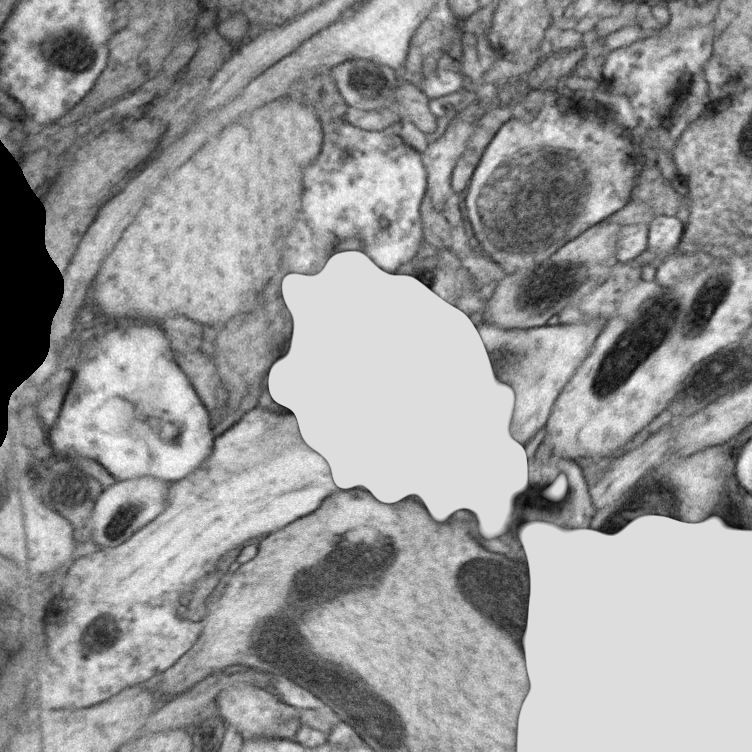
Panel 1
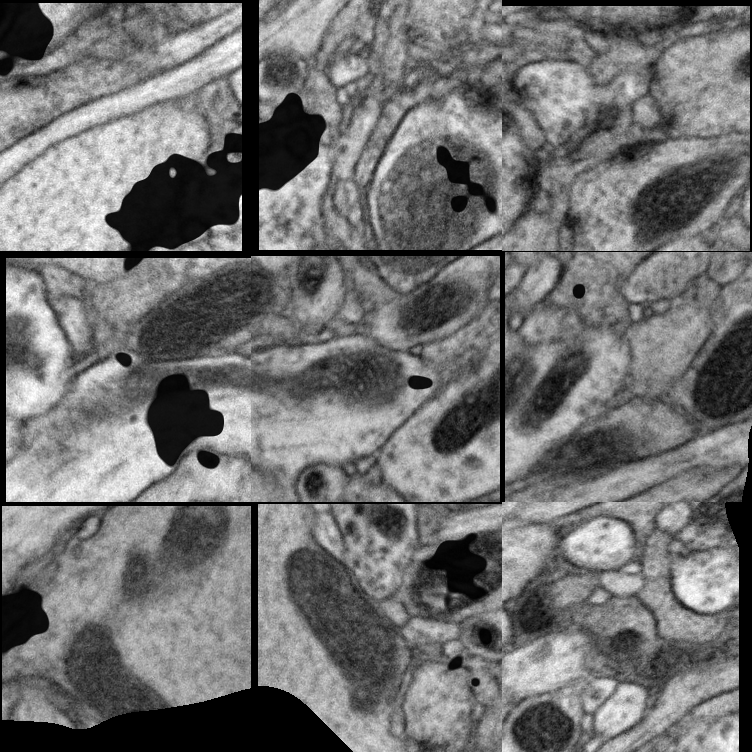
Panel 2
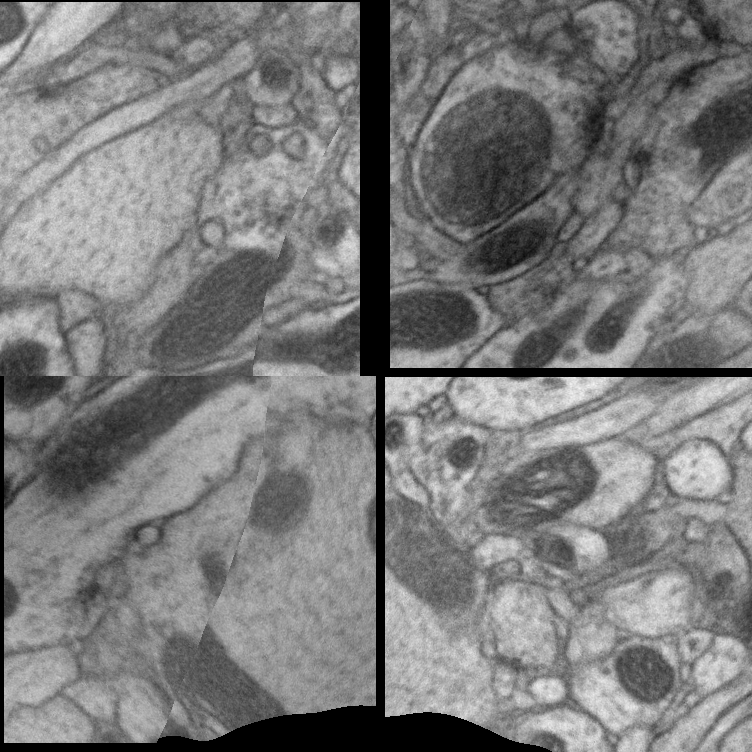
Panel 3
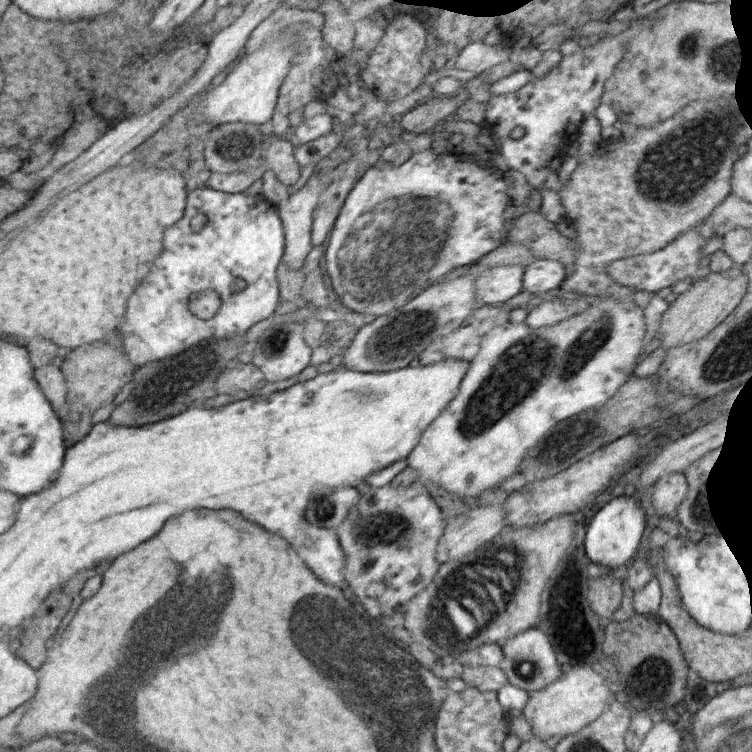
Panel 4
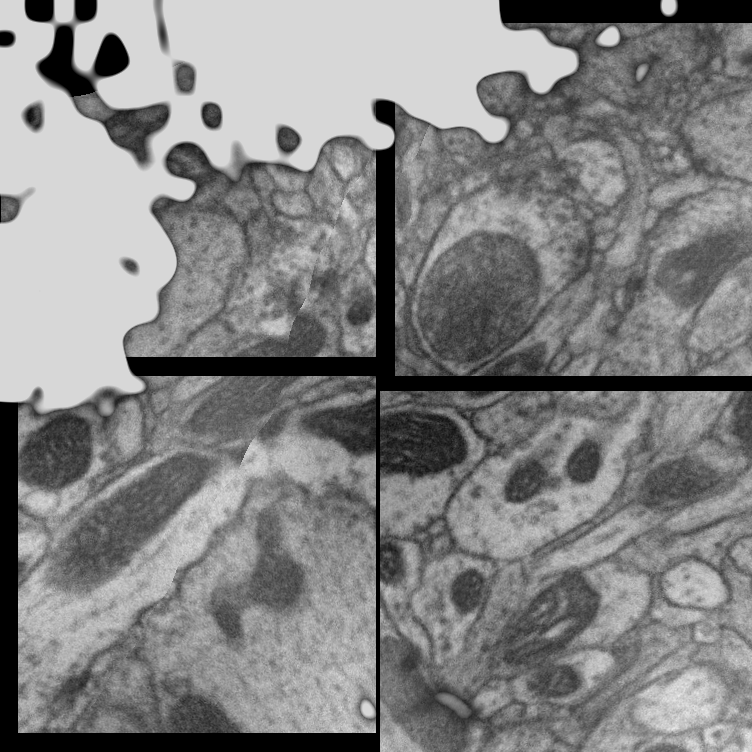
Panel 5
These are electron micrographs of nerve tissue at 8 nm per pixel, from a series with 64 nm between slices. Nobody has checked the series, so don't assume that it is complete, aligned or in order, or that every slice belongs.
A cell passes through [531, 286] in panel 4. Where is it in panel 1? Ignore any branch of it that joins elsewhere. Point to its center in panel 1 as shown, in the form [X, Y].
[666, 230]

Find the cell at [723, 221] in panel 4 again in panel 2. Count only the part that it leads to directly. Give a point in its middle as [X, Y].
[731, 228]

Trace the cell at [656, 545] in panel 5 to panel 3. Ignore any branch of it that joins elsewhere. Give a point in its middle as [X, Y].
[722, 426]

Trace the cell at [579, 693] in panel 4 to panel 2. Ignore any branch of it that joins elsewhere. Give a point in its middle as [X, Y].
[543, 666]

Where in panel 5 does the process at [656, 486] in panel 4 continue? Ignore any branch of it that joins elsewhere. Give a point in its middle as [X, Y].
[746, 552]

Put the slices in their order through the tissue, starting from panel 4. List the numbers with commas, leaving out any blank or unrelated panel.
4, 1, 2, 3, 5

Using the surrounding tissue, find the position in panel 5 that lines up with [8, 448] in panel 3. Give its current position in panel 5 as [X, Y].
[33, 526]

